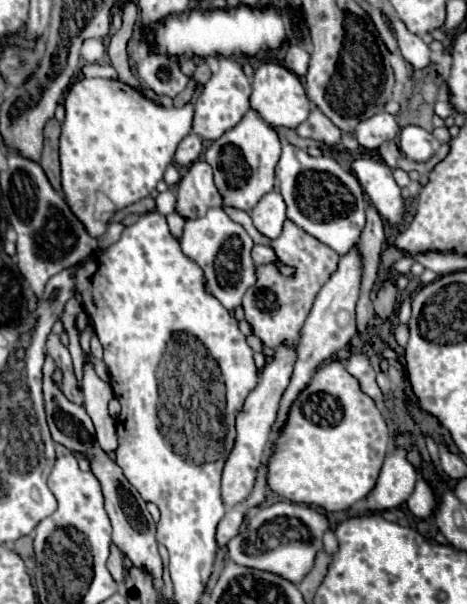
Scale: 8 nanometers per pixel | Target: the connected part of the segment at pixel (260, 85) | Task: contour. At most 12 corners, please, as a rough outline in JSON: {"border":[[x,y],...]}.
{"border":[[277,63],[255,71],[251,109],[273,127],[297,129],[309,99]]}

